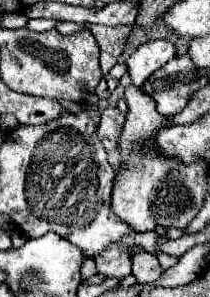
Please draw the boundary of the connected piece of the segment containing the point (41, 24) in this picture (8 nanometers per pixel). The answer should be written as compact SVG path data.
M30 19L28 29L34 29L34 31L48 31L48 29L54 29L56 23L58 23L58 19Z

